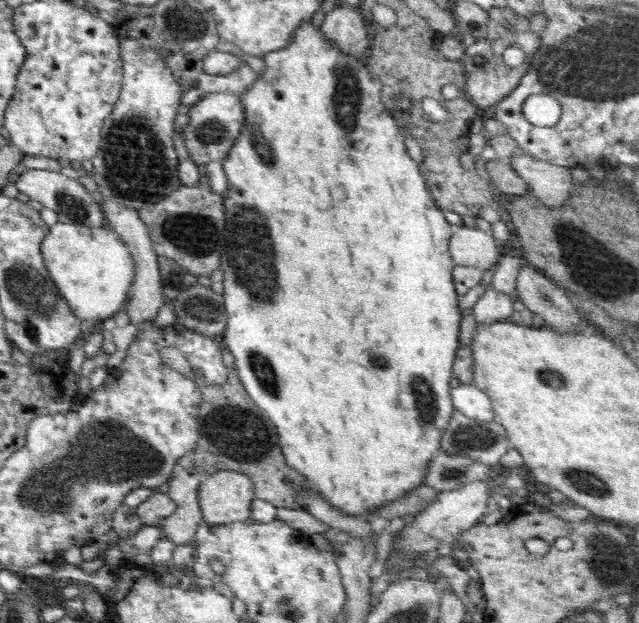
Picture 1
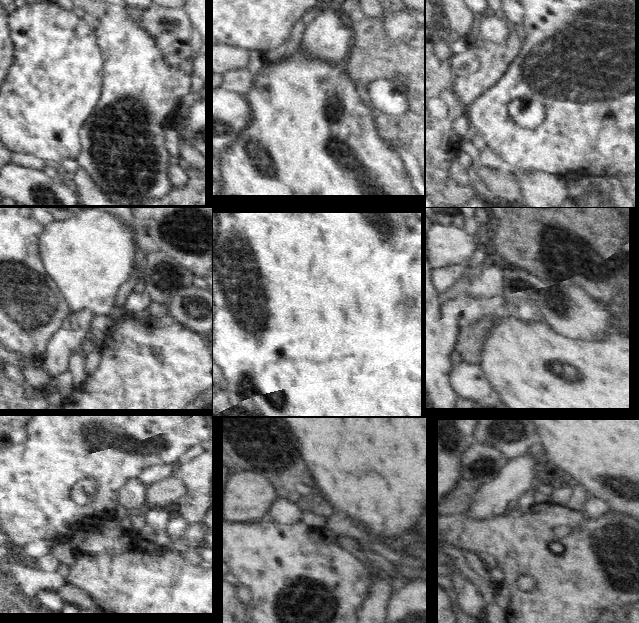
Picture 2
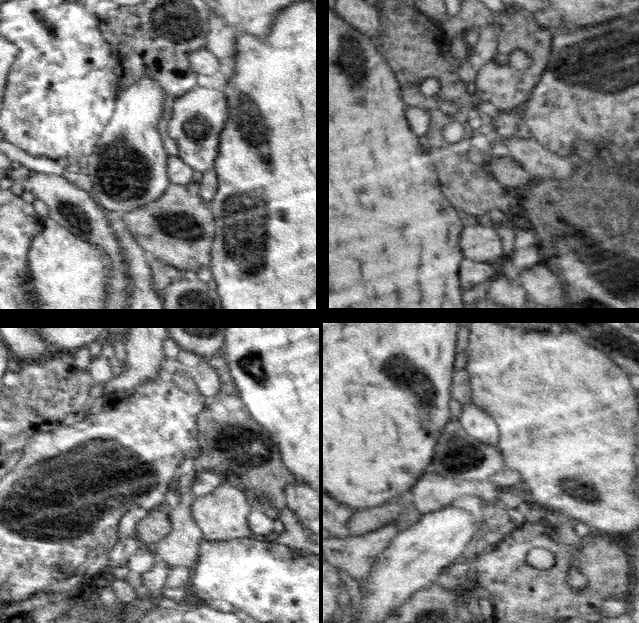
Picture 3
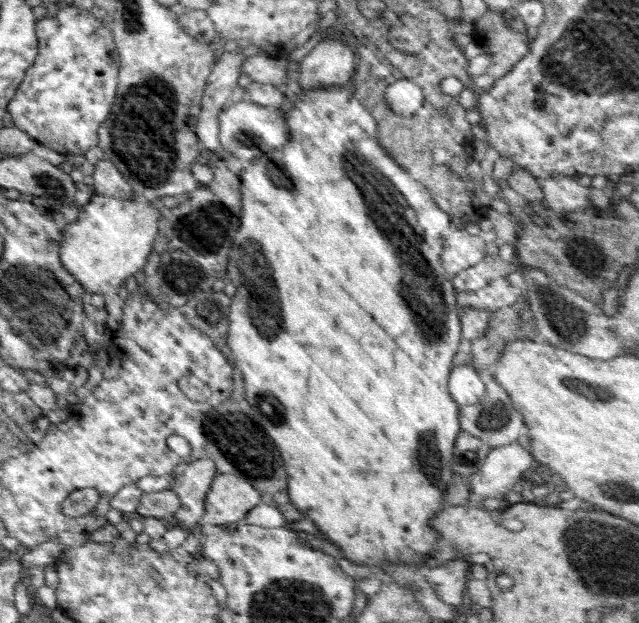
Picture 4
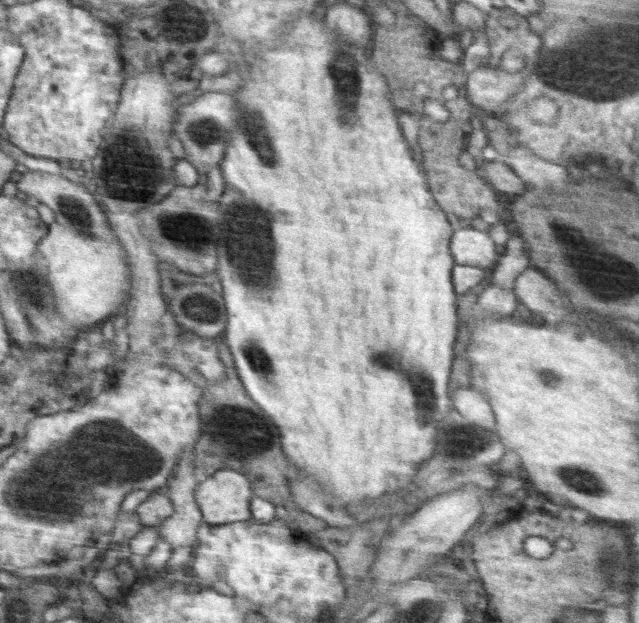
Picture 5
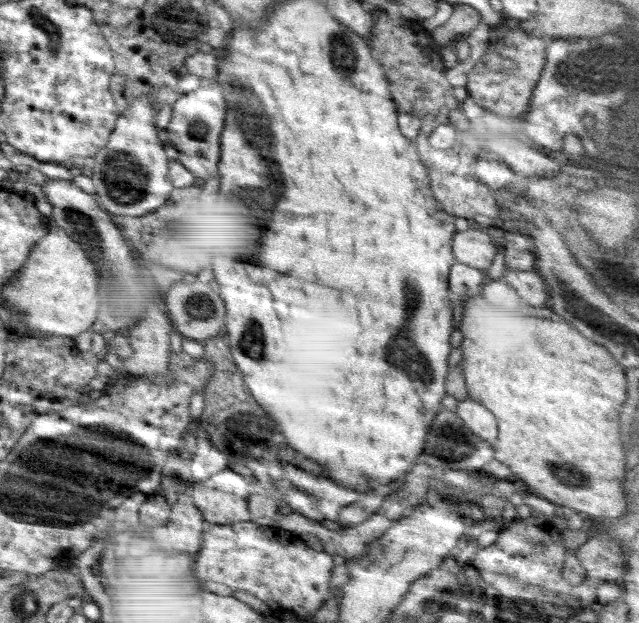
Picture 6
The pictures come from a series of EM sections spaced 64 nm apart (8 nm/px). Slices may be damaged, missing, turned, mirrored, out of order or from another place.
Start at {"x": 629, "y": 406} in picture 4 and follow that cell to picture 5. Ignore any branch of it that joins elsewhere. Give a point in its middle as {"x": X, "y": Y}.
{"x": 564, "y": 400}

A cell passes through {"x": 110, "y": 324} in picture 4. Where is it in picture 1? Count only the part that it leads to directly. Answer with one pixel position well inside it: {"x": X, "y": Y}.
{"x": 92, "y": 267}

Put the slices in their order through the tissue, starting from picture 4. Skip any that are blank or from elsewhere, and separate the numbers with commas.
4, 2, 1, 5, 3, 6

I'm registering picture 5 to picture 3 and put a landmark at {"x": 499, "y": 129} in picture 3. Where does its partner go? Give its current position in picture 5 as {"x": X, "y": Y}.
{"x": 490, "y": 133}

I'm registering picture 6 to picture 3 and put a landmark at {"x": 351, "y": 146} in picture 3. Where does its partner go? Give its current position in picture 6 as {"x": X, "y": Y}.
{"x": 342, "y": 150}

